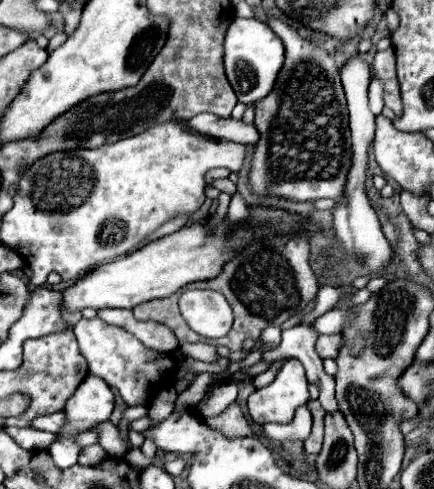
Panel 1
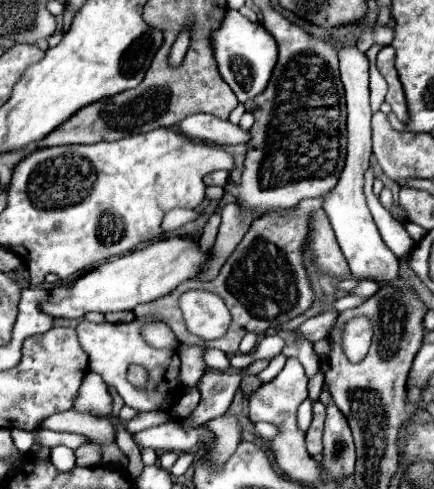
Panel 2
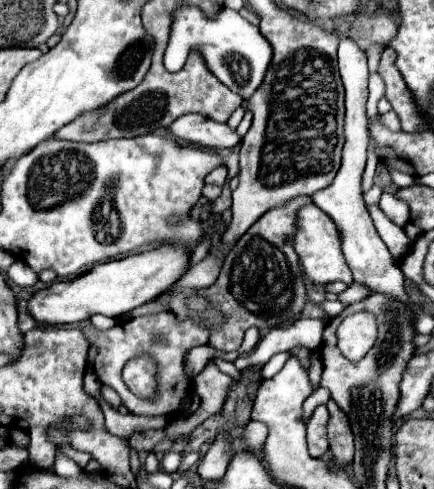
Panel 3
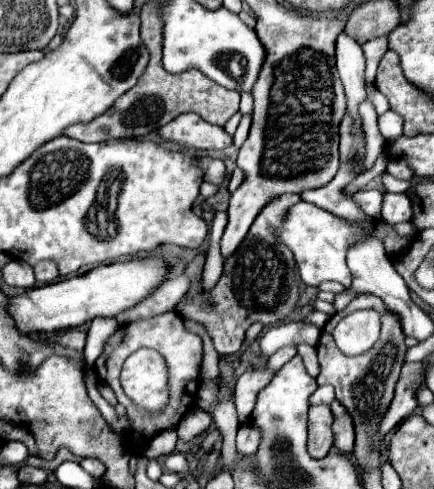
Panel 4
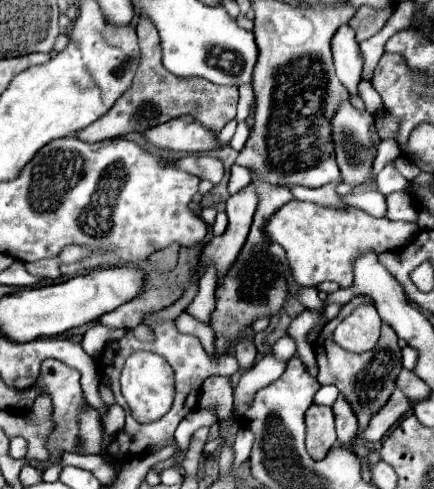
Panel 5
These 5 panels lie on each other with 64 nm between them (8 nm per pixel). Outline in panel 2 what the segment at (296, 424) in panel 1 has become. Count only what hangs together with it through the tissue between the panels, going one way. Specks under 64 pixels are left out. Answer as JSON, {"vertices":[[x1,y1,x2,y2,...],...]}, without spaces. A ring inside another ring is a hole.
{"vertices":[[306,400,300,408,298,408,298,428,302,430,302,432,306,432,308,430,308,426,310,426,310,422,312,422,312,400],[258,422,258,424,254,424,256,426,256,436,258,438,266,438,266,440,272,440,274,436,276,436,276,432,278,432,278,428,274,426,274,424,268,424,268,422]]}

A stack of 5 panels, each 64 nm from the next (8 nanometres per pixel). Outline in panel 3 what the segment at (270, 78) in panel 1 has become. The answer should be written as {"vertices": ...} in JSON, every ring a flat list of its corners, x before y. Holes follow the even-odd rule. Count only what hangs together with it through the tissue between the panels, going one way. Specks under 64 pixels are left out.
{"vertices":[[182,6,176,10,170,42,164,54,166,70,168,72,182,70,192,50,200,50,210,72,244,100,250,98,252,92,256,92,256,88,260,88,264,72,268,70,268,64,272,60,272,48,268,40,264,40,264,36,260,34,260,28,252,26,246,18,242,18,236,10,230,8,220,10,216,20,210,20,204,12,200,12,200,8,194,6]]}

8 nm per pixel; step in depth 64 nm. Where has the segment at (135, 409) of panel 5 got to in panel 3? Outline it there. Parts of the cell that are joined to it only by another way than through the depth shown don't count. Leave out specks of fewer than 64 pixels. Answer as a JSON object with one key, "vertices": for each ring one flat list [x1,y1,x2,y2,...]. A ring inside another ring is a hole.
{"vertices":[[138,356,124,366,124,382,140,398,152,398,156,392,156,364,148,356]]}

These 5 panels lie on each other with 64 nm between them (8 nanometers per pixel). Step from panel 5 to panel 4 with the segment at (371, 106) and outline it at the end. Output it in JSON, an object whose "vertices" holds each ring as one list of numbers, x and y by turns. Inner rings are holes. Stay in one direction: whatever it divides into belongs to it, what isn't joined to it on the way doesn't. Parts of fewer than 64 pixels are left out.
{"vertices":[[366,85,366,92,366,100,372,102,379,116,390,109,388,100,381,92,371,90,368,85]]}

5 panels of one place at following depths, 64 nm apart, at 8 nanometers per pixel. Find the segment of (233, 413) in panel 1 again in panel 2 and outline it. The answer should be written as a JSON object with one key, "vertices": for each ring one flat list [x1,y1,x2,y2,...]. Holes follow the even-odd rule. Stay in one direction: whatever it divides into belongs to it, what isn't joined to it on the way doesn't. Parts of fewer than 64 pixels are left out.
{"vertices":[[226,412,224,416,210,420,206,426,216,434,216,444,210,452,210,460,216,460,216,464,222,464,236,450,242,438,242,426,232,412]]}

